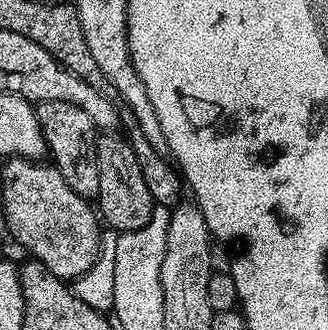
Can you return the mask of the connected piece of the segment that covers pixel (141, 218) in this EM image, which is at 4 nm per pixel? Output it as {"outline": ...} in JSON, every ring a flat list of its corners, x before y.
{"outline":[[112,130,97,136,99,189,95,203,104,226,114,227,114,232,120,233,147,226,155,217,155,204,151,189,147,189,147,181,143,181,143,169,137,160,137,152,124,134,117,134,116,130]]}

